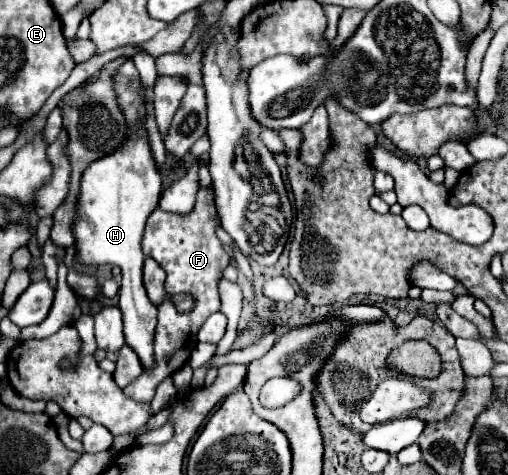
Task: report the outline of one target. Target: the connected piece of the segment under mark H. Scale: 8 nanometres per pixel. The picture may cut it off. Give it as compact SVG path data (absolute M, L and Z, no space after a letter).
M132 59L120 67L114 77L114 89L118 93L124 115L130 123L132 137L120 151L106 155L88 167L82 175L82 187L78 197L78 211L74 221L74 237L78 245L78 261L86 265L118 265L122 269L119 301L117 306L122 311L126 343L138 353L144 367L152 367L152 331L156 327L156 307L150 303L144 285L142 285L142 235L148 215L158 207L162 191L162 175L152 159L150 141L142 137L142 83L138 69Z

